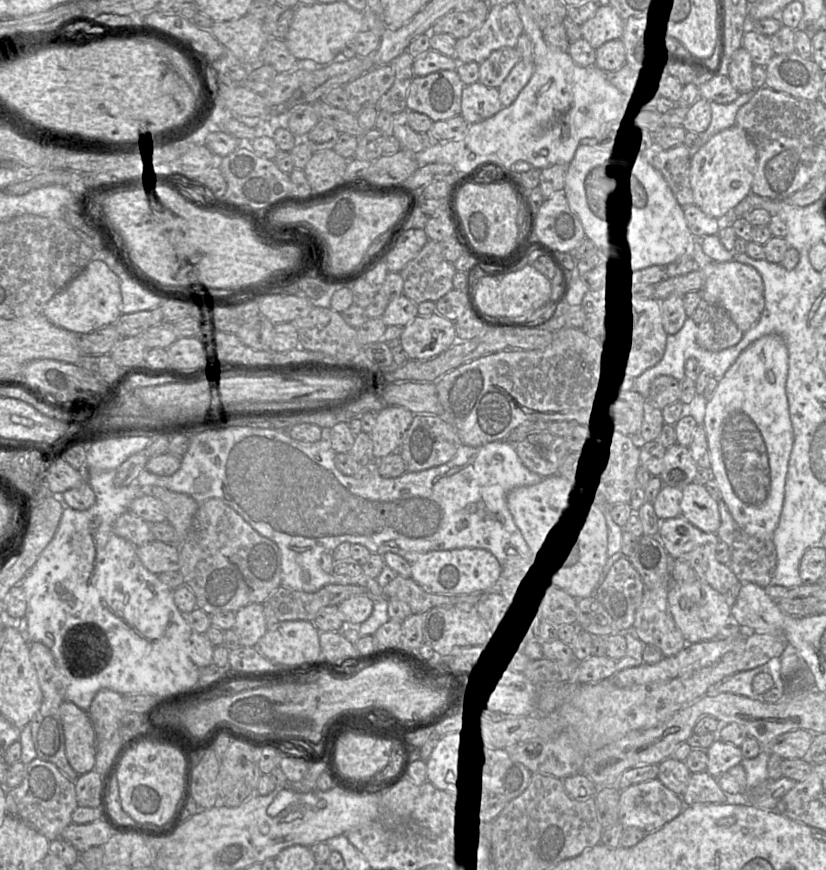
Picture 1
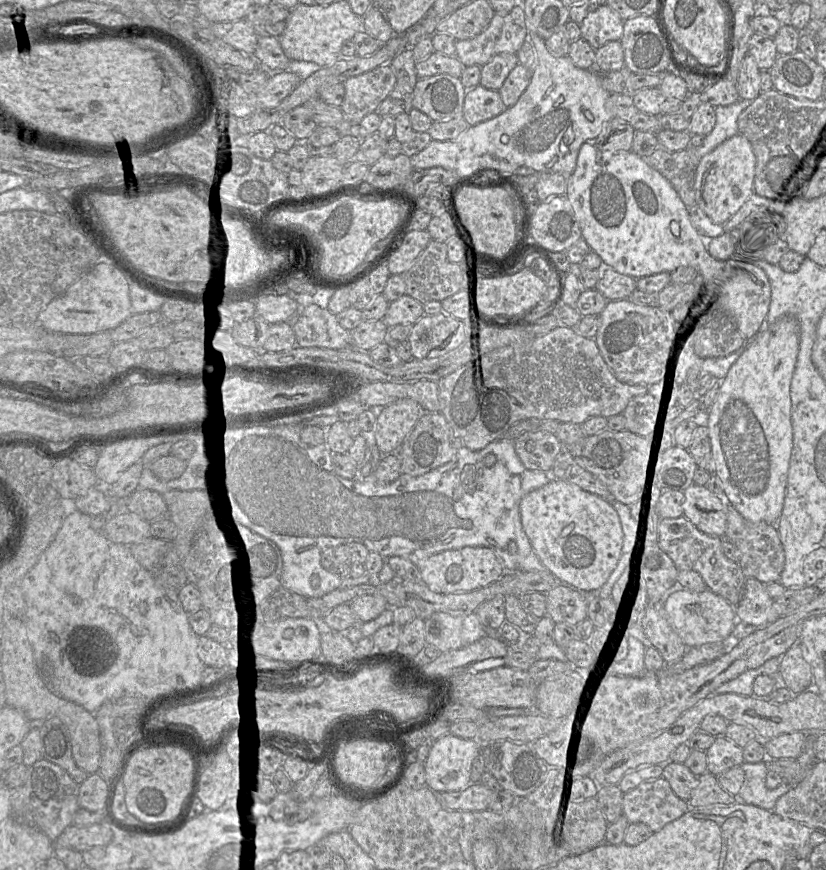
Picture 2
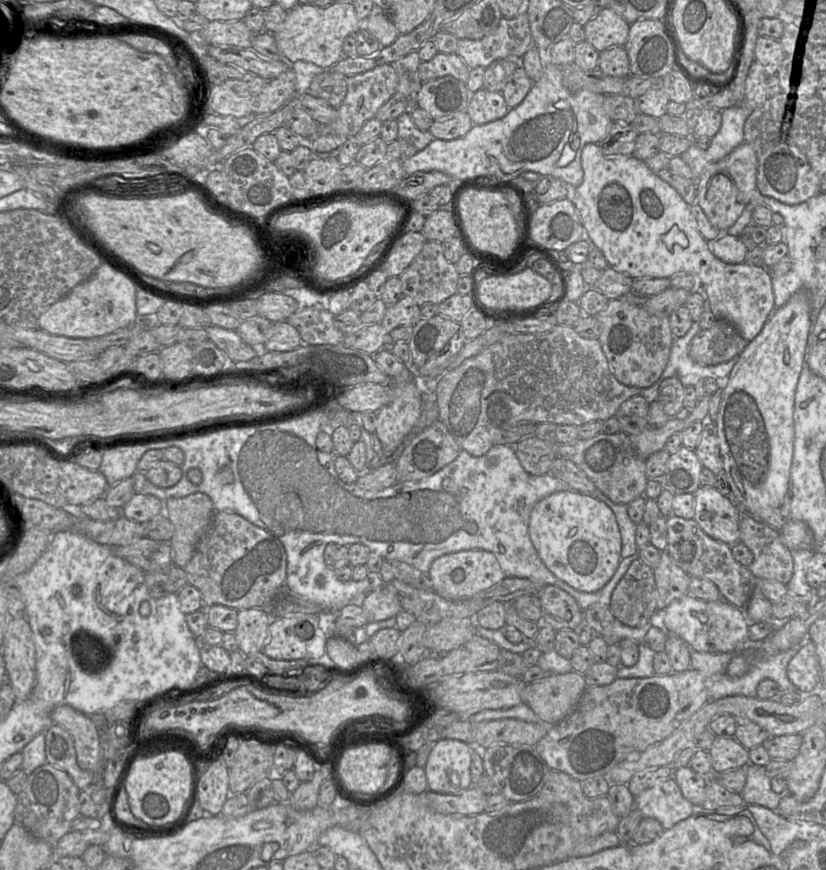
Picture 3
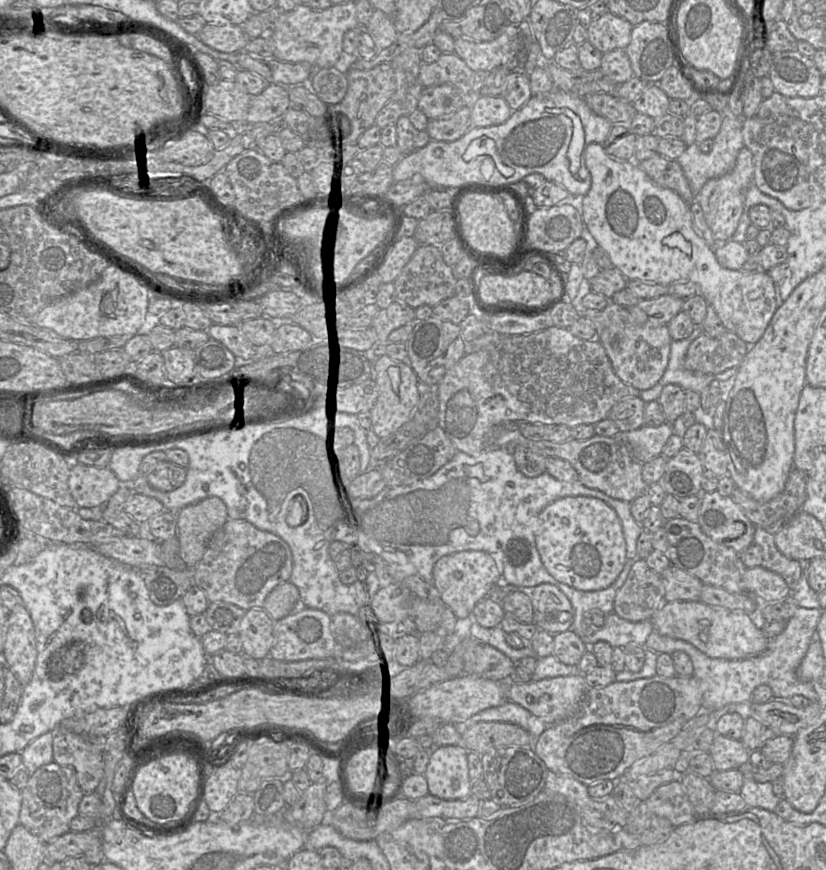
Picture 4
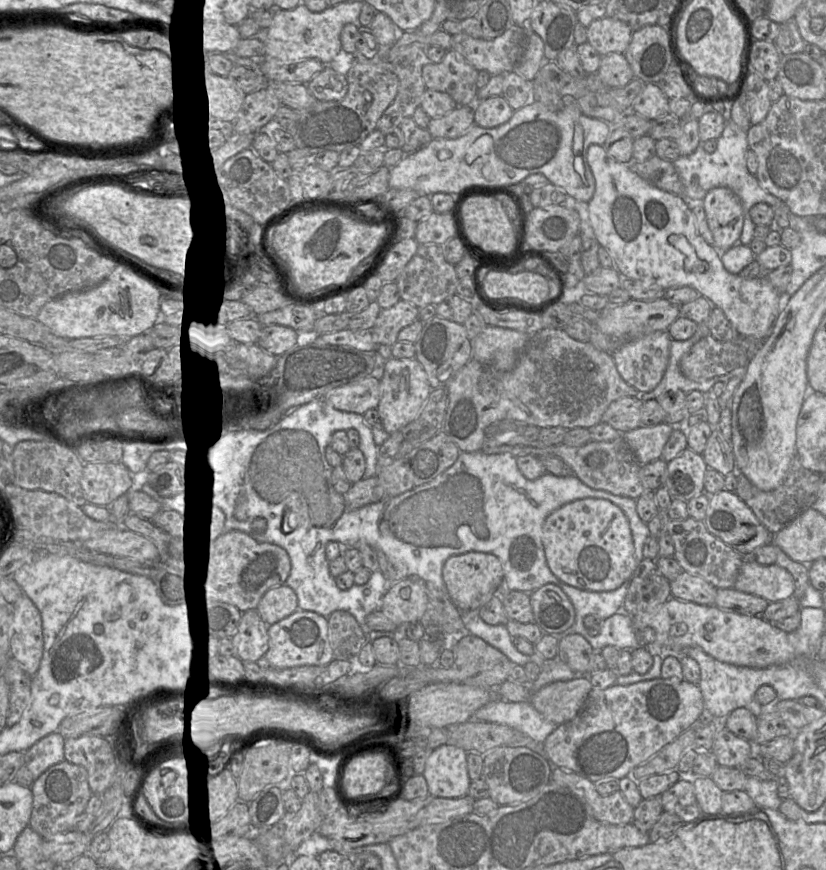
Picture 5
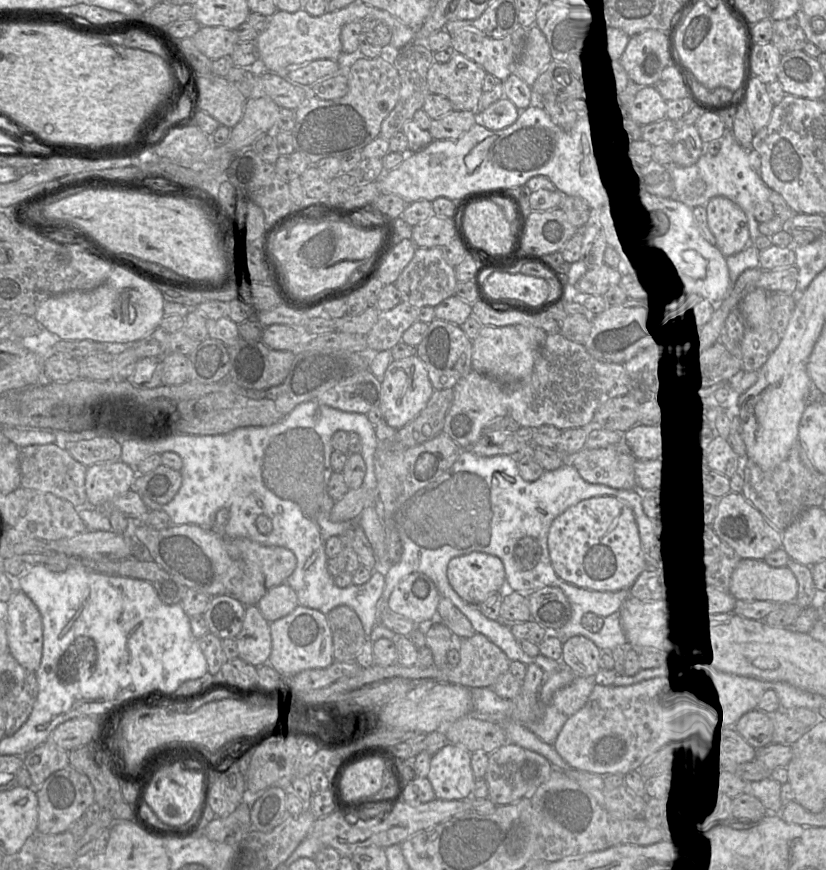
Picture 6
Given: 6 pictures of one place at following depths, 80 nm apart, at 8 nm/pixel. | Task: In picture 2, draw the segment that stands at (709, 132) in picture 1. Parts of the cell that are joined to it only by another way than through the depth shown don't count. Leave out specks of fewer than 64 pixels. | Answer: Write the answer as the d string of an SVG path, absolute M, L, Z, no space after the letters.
M739 99L731 105L715 107L715 126L713 130L705 136L702 145L693 149L693 153L701 159L721 143L738 134L738 117L750 103L751 101Z

